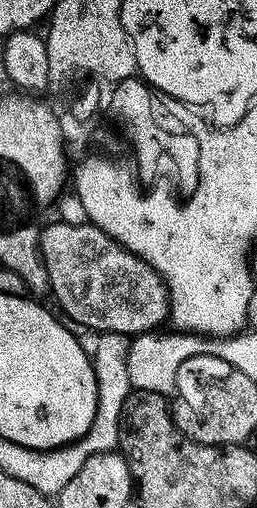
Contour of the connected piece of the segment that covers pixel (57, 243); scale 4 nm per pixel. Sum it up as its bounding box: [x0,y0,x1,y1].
[39,219,171,334]

